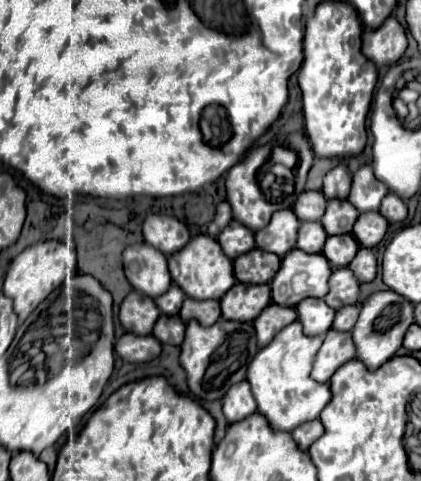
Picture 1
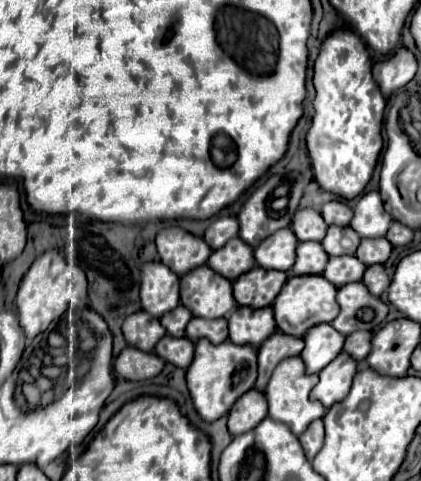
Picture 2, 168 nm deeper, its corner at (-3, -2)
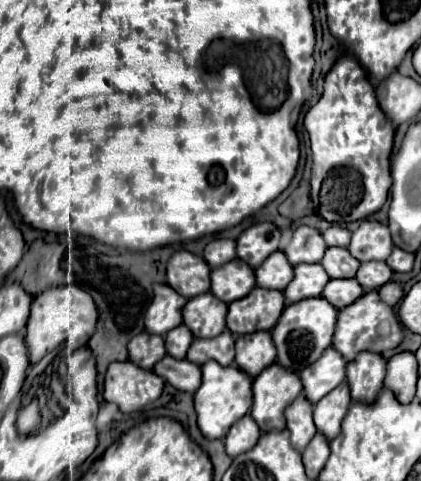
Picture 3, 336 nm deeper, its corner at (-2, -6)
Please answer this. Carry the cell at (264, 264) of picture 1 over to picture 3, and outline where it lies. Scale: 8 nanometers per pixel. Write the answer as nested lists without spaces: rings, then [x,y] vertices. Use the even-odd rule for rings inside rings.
[[[255,287],[249,295],[233,301],[227,313],[227,327],[235,335],[271,329],[285,307],[283,291]]]

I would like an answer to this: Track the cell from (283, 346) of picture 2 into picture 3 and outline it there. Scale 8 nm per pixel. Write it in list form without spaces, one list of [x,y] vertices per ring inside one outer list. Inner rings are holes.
[[[279,363],[267,365],[253,379],[253,405],[251,417],[257,421],[261,431],[273,431],[285,427],[283,407],[295,399],[303,389],[301,379],[295,371],[281,367]]]

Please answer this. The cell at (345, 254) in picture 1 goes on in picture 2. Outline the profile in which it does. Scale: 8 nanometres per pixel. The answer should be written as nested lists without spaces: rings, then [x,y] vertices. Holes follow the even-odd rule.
[[[342,255],[342,257],[328,259],[328,265],[324,269],[324,277],[334,287],[344,287],[344,283],[362,281],[364,271],[366,271],[366,265],[360,263],[354,255]]]

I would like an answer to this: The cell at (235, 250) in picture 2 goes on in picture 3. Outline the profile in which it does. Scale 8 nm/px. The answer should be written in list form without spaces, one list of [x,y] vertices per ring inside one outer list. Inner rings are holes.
[[[239,257],[211,271],[211,293],[223,299],[225,303],[241,299],[253,287],[255,287],[255,273]]]

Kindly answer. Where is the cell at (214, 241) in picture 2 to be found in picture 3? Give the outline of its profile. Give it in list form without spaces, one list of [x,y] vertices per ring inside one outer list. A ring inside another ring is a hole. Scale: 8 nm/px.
[[[227,237],[213,239],[211,243],[207,243],[203,251],[203,259],[209,263],[209,267],[219,267],[227,263],[227,259],[233,259],[233,257],[235,257],[235,241]]]

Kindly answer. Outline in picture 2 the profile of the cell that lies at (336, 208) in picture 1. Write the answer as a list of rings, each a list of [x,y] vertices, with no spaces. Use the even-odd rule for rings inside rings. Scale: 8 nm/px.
[[[328,227],[328,233],[322,241],[324,251],[330,257],[340,257],[340,255],[354,255],[356,247],[360,245],[360,237],[352,227]]]

